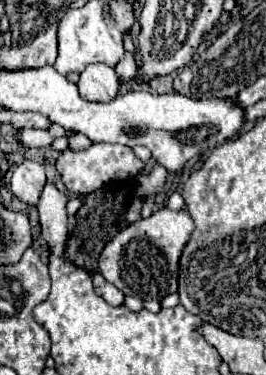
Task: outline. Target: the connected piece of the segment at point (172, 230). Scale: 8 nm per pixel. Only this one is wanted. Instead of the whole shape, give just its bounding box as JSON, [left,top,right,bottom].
[98,206,194,300]

